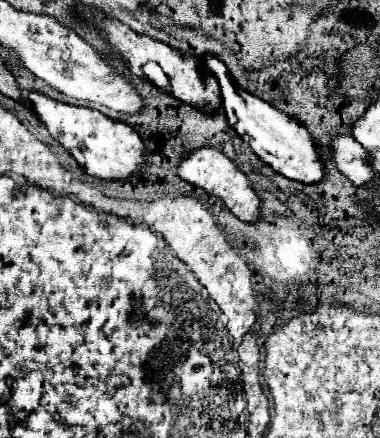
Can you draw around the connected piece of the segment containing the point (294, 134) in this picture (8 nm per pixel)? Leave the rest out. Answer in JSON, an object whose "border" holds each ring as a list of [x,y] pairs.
{"border":[[[205,53],[203,57],[197,57],[197,59],[201,59],[201,71],[209,71],[209,75],[215,75],[219,79],[221,105],[227,113],[227,121],[229,121],[231,129],[237,131],[237,135],[253,149],[253,153],[259,159],[263,159],[263,163],[267,163],[273,171],[277,171],[289,179],[301,181],[301,183],[317,183],[325,177],[323,165],[317,163],[317,153],[313,149],[311,135],[301,125],[297,125],[297,121],[293,121],[289,115],[281,113],[281,111],[277,111],[263,99],[237,87],[229,69],[215,55]]]}

